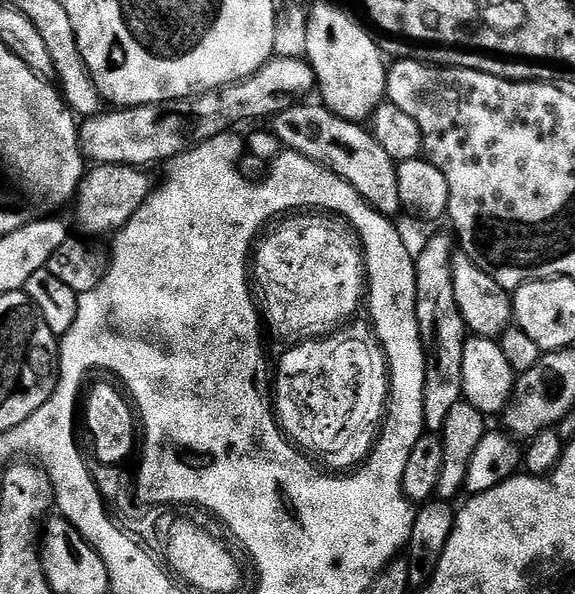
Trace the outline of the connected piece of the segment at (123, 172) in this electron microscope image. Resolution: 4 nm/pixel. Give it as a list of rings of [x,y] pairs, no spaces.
[[[96,165],[84,174],[80,188],[74,198],[76,205],[76,225],[81,234],[109,233],[115,234],[124,228],[125,223],[142,207],[144,200],[154,188],[154,182],[147,177],[143,168],[135,165]]]

